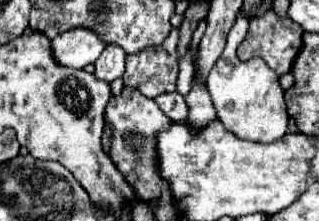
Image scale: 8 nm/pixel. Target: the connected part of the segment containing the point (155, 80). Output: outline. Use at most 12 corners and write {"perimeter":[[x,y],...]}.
{"perimeter":[[174,28],[164,44],[126,56],[124,84],[148,98],[174,92]]}

